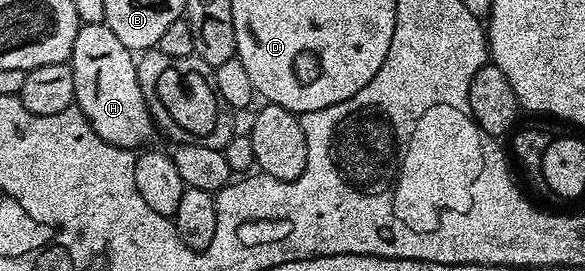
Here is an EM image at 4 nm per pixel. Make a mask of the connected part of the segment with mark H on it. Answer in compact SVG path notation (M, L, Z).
M86 23L75 37L71 66L75 77L75 106L85 114L91 129L116 147L144 148L153 135L155 117L143 97L134 52L129 51L104 23Z

